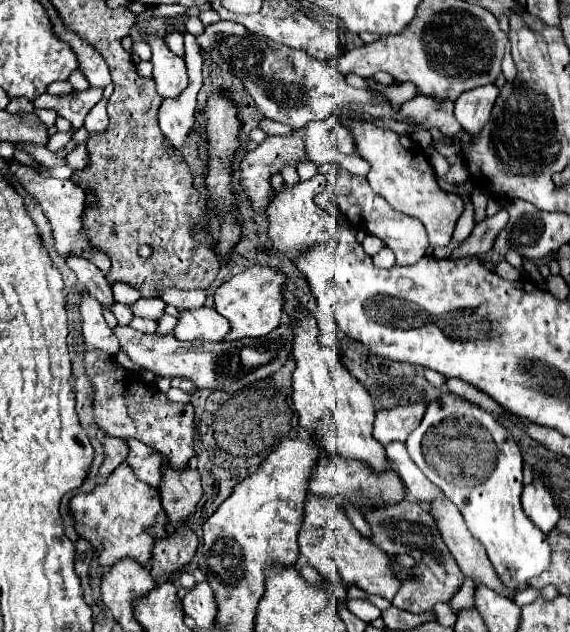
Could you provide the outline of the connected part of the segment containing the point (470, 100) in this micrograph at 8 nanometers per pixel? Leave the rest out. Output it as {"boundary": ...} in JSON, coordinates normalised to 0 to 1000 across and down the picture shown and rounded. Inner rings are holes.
{"boundary":[[[851,134],[816,144],[798,160],[798,188],[809,195],[816,210],[823,210],[826,217],[837,217],[844,210],[844,201],[851,201],[851,195],[858,191],[872,150],[875,141],[868,134]]]}

